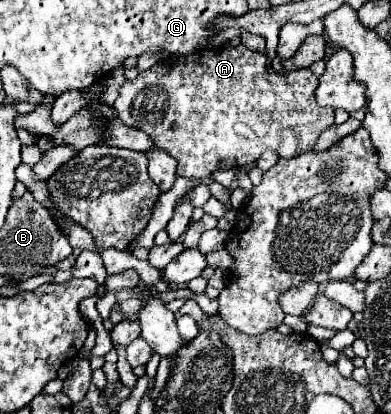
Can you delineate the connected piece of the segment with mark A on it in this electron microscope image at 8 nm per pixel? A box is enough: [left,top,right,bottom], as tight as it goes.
[113,44,333,178]

